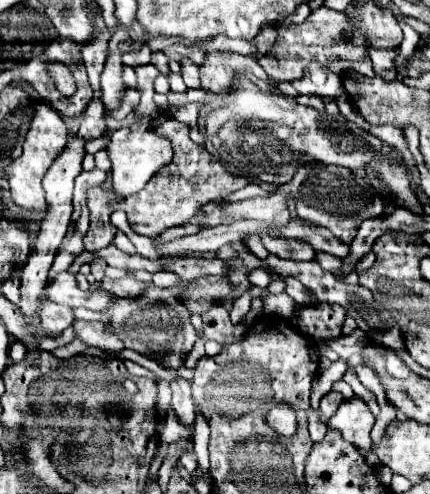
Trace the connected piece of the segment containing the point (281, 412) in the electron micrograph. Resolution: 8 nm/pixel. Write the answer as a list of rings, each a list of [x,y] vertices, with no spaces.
[[[284,402],[274,404],[274,408],[266,416],[266,422],[272,428],[276,428],[276,434],[280,434],[280,436],[292,436],[296,432],[296,414],[294,414],[292,406],[288,406]]]

